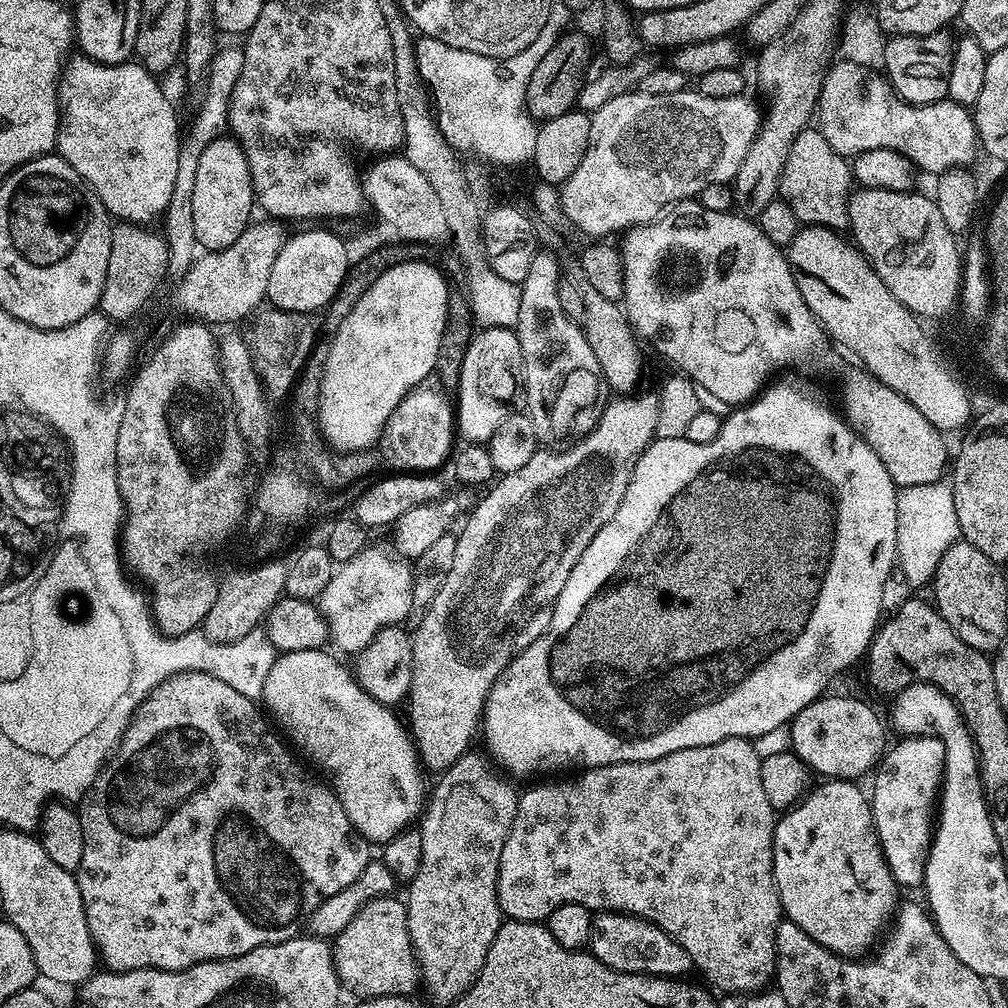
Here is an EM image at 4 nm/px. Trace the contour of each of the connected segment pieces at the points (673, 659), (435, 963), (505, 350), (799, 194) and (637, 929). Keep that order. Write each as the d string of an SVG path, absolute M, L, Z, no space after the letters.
M768 396L768 400L764 400L764 404L759 404L753 399L729 412L732 413L723 417L718 430L718 438L714 438L714 442L695 444L679 434L657 438L648 445L648 449L642 453L634 466L634 474L630 478L630 486L626 486L626 498L622 498L622 506L618 506L614 518L610 518L610 522L606 522L606 526L602 526L602 530L598 530L594 542L590 542L590 546L586 546L586 550L582 550L582 558L578 558L578 566L574 566L574 570L570 570L570 578L566 578L566 586L562 586L562 594L558 594L556 603L551 605L552 621L549 622L548 629L533 644L519 649L518 655L505 666L504 672L496 680L496 685L490 690L488 700L484 704L482 736L484 732L485 738L488 739L489 749L487 748L487 751L505 769L508 767L507 771L513 777L528 776L531 772L556 772L559 768L566 767L567 764L573 764L576 770L601 768L607 764L637 764L643 760L657 760L666 754L674 754L674 750L686 750L694 746L710 746L714 742L722 742L726 738L735 736L753 738L764 735L775 728L785 727L806 706L810 706L810 702L819 700L821 696L825 695L827 688L824 687L839 672L846 671L859 656L861 659L867 653L868 645L872 643L872 637L876 635L876 629L882 620L880 607L884 604L884 587L887 586L892 572L894 576L894 569L898 564L896 554L898 546L898 486L890 478L886 466L882 464L882 458L868 445L859 431L840 414L837 414L832 420L804 420L804 416L788 416L788 412L784 412L784 400L780 400L780 396Z
M469 750L461 754L458 762L454 762L446 771L439 773L436 789L431 789L426 800L426 807L422 812L422 819L418 827L422 834L422 862L418 866L418 874L407 885L408 896L406 895L406 907L408 910L408 929L412 938L412 949L416 953L416 959L422 969L422 984L428 992L444 1006L450 1006L459 996L473 984L486 962L486 950L490 950L490 942L494 942L494 934L498 934L502 923L500 903L496 897L496 883L498 882L498 870L502 858L502 846L512 829L512 823L516 817L516 802L518 799L517 789L512 789L513 781L507 775L500 776L501 769L483 751Z
M485 328L482 334L473 335L470 346L462 357L464 369L460 372L460 397L456 400L454 420L458 432L468 442L486 442L498 430L498 426L507 416L509 409L491 392L496 380L508 380L512 372L508 364L516 364L520 355L519 338L511 328Z
M815 127L802 129L798 138L794 138L794 146L790 146L790 158L786 158L786 166L782 170L779 199L788 202L801 225L844 230L848 228L848 197L853 191L849 161L838 155L834 146L830 146Z
M597 912L592 917L592 938L590 951L608 968L616 972L638 972L650 976L684 978L694 965L690 954L674 937L646 920L637 916L625 916L622 912Z

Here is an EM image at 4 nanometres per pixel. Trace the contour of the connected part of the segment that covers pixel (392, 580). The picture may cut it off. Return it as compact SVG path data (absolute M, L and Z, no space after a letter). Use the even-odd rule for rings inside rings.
M364 547L354 558L341 563L330 578L326 590L322 590L318 601L320 613L328 624L328 634L331 643L337 644L344 652L355 654L362 651L378 635L383 628L395 628L403 625L404 619L414 612L412 606L412 578L414 568L407 559L387 552L384 548Z

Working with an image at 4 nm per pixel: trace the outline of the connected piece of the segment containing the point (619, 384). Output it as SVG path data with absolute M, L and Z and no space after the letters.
M585 287L584 294L584 322L582 329L588 344L594 352L594 358L598 358L600 375L603 383L613 388L613 393L626 394L640 378L640 348L638 337L632 331L632 323L628 321L628 315L617 301L602 298L598 290Z

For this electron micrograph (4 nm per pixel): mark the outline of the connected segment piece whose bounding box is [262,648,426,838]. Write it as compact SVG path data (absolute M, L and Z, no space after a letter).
M315 648L277 655L274 666L270 666L270 674L266 674L262 704L269 713L272 711L276 715L275 723L280 723L288 731L287 739L297 749L300 747L325 772L323 775L327 783L336 793L338 802L342 802L342 810L346 810L346 818L350 818L350 822L356 825L361 836L371 837L376 812L393 820L390 826L392 832L401 832L421 815L421 805L426 800L426 788L424 792L424 784L420 781L422 765L409 729L402 720L400 725L400 720L392 713L395 711L391 707L379 704L374 698L370 698L370 694L363 692L355 675L349 669L347 672L328 650Z

